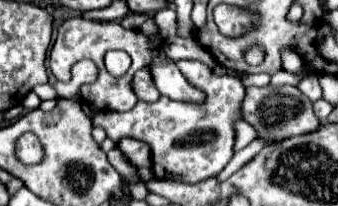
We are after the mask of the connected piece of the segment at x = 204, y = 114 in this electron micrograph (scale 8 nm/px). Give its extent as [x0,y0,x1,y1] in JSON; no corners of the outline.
[94,60,244,182]

